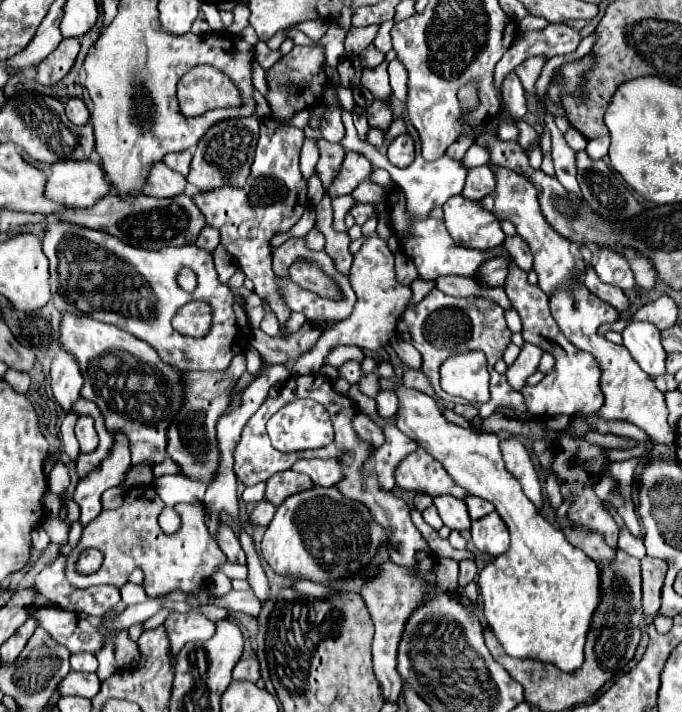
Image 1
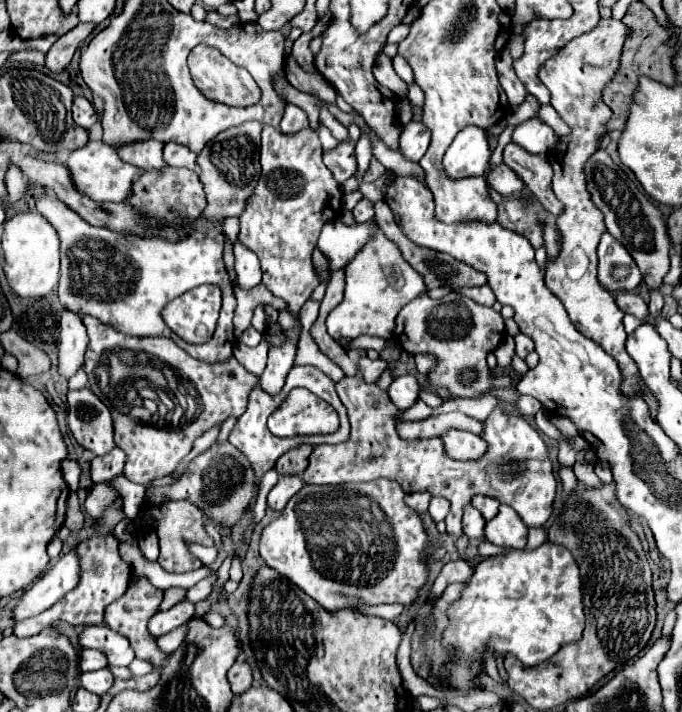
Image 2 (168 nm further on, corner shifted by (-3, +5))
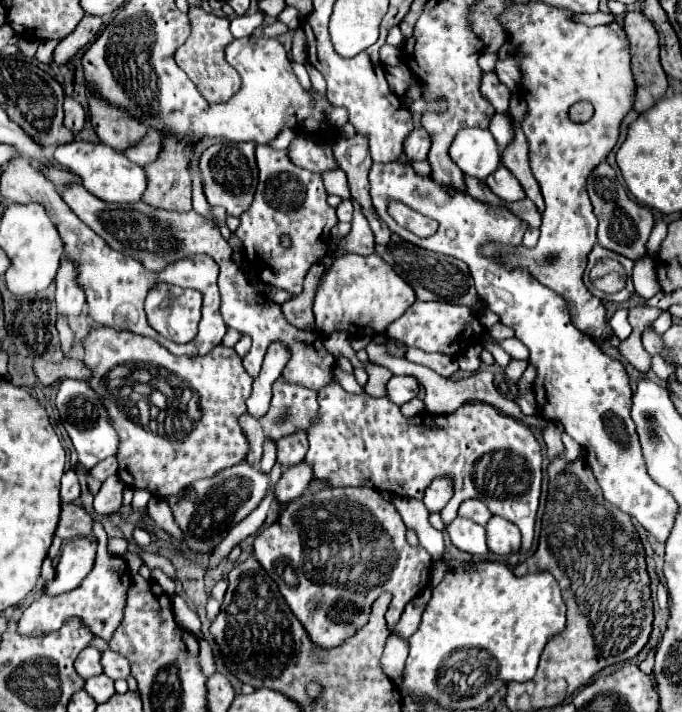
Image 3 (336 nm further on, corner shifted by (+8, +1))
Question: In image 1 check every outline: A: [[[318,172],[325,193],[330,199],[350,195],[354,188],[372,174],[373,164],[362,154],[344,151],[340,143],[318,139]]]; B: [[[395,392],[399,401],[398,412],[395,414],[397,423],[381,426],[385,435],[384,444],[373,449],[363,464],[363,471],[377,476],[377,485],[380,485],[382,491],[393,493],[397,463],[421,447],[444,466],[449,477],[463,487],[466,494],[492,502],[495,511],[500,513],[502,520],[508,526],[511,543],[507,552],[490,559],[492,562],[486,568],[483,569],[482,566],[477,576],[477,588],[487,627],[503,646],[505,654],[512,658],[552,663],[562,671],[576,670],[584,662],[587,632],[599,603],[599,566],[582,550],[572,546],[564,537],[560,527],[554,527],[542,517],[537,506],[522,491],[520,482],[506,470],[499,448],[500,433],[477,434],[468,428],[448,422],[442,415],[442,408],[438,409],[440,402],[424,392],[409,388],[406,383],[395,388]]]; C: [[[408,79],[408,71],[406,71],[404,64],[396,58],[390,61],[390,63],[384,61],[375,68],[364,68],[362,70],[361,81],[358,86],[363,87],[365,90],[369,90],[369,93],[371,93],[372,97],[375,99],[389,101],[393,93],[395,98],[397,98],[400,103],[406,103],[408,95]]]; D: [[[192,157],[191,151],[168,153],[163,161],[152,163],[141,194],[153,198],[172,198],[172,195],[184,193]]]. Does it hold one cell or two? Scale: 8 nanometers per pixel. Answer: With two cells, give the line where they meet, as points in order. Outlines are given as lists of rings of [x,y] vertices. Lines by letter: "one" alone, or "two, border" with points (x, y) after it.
A: two, border (345, 151), (343, 160), (326, 189)
B: two, border (395, 426), (407, 435), (418, 446)
C: two, border (389, 63), (386, 68), (388, 82), (393, 92)
D: two, border (163, 162), (175, 170), (186, 177)

